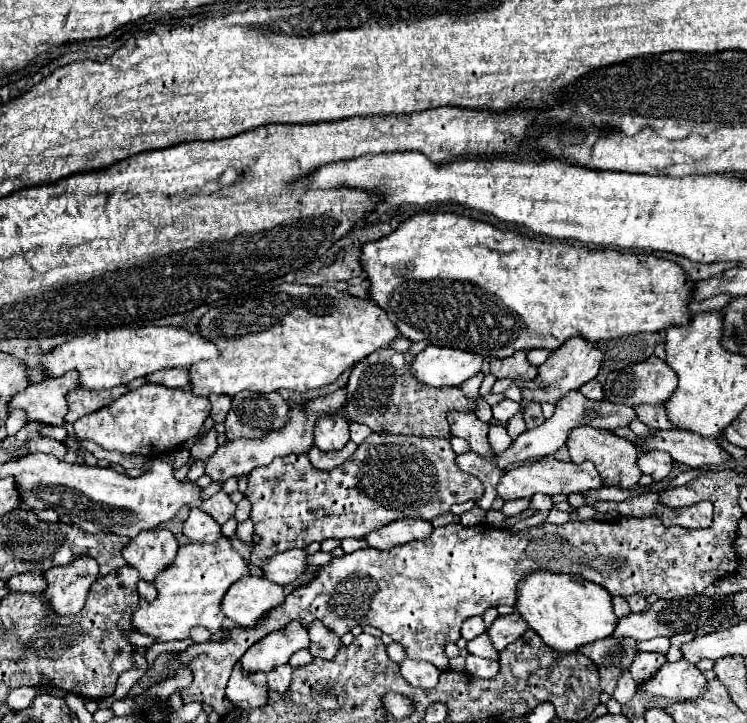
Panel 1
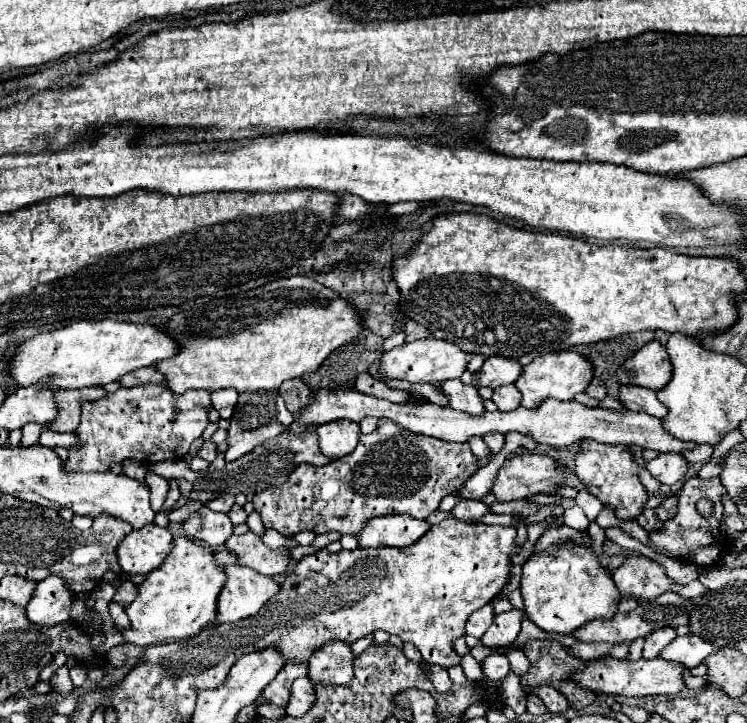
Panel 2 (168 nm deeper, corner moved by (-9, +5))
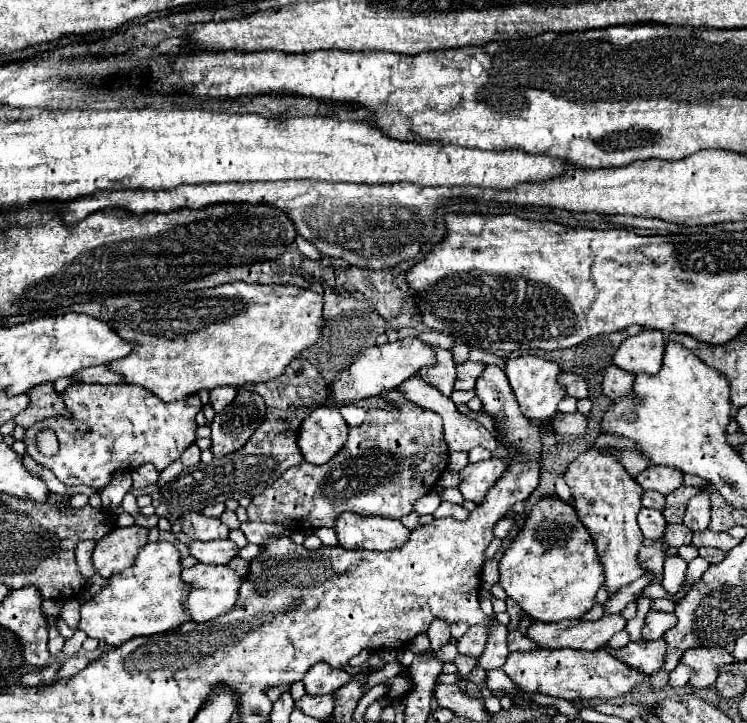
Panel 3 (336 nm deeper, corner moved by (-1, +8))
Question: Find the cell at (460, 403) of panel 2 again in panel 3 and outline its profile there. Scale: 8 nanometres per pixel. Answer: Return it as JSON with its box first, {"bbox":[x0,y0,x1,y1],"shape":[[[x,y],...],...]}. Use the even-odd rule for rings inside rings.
{"bbox":[420,347,456,397],"shape":[[[434,347],[436,357],[438,357],[438,365],[436,367],[428,367],[420,371],[420,377],[430,383],[432,387],[436,387],[440,393],[444,393],[446,397],[452,395],[454,391],[454,379],[456,379],[456,363],[452,361],[452,353]]]}

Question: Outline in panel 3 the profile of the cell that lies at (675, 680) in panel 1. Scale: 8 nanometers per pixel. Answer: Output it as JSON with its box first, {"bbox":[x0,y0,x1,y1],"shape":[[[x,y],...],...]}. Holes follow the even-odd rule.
{"bbox":[504,649,646,701],"shape":[[[540,649],[528,653],[510,653],[504,667],[506,675],[528,693],[544,693],[552,697],[560,697],[566,701],[572,699],[610,699],[630,693],[636,685],[640,685],[646,675],[642,671],[634,671],[634,667],[626,667],[620,659],[614,659],[606,649],[598,651],[574,651],[574,649]]]}

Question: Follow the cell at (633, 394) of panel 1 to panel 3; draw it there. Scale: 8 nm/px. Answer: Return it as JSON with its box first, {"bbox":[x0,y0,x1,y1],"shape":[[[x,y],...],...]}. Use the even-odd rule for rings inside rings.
{"bbox":[612,331,664,375],"shape":[[[642,331],[636,337],[628,337],[616,351],[612,363],[628,373],[648,373],[656,375],[662,367],[664,353],[664,333],[662,331]]]}

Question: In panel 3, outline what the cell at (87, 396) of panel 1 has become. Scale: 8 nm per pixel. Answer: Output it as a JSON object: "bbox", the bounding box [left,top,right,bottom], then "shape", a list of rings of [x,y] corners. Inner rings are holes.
{"bbox":[14,383,68,427],"shape":[[[42,383],[30,391],[30,405],[14,421],[22,427],[32,427],[38,421],[66,415],[68,411],[64,407],[62,393],[58,393],[52,383]]]}

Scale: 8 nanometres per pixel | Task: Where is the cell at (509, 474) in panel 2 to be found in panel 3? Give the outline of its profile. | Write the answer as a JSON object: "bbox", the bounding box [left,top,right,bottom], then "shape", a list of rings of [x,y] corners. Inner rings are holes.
{"bbox":[458,457,510,503],"shape":[[[496,457],[480,463],[468,463],[460,471],[462,485],[458,489],[468,501],[482,503],[482,499],[486,499],[486,491],[494,487],[494,483],[500,479],[502,471],[506,471],[508,465],[510,465],[508,459],[496,459]]]}

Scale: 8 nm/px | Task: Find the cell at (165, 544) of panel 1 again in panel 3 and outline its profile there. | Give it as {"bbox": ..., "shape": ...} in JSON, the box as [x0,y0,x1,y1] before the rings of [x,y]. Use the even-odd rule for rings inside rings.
{"bbox":[94,525,148,579],"shape":[[[140,525],[132,527],[114,527],[106,537],[96,543],[94,549],[94,567],[106,579],[114,575],[114,571],[124,571],[134,565],[138,551],[148,543],[148,529]]]}

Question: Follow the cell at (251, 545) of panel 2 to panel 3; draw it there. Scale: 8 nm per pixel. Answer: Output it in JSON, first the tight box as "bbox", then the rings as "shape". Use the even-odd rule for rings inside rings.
{"bbox":[190,539,240,565],"shape":[[[214,539],[214,541],[208,541],[208,543],[196,541],[196,543],[190,545],[190,553],[200,563],[214,563],[214,565],[230,563],[232,559],[238,557],[238,551],[240,551],[240,547],[230,539],[220,539],[220,541]]]}

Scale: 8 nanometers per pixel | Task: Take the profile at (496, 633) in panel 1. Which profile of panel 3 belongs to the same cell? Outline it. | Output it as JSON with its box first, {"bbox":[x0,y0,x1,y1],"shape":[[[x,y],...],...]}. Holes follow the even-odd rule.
{"bbox":[458,625,490,657],"shape":[[[474,625],[470,627],[464,637],[458,641],[458,651],[464,653],[464,655],[474,655],[478,657],[482,653],[482,649],[486,647],[486,641],[488,641],[488,635],[490,635],[490,627],[488,625]]]}

